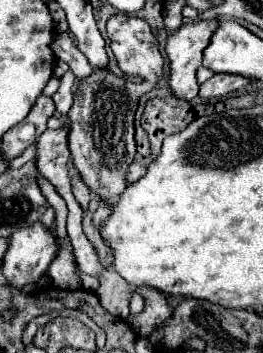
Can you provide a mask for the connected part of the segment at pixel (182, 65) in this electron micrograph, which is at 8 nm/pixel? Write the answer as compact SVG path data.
M194 20L188 24L182 24L176 32L172 32L168 36L168 44L166 44L166 56L168 56L168 86L174 98L180 100L194 100L198 94L198 82L196 82L196 70L202 66L202 52L204 48L210 44L210 38L214 34L214 30L218 28L218 20Z

